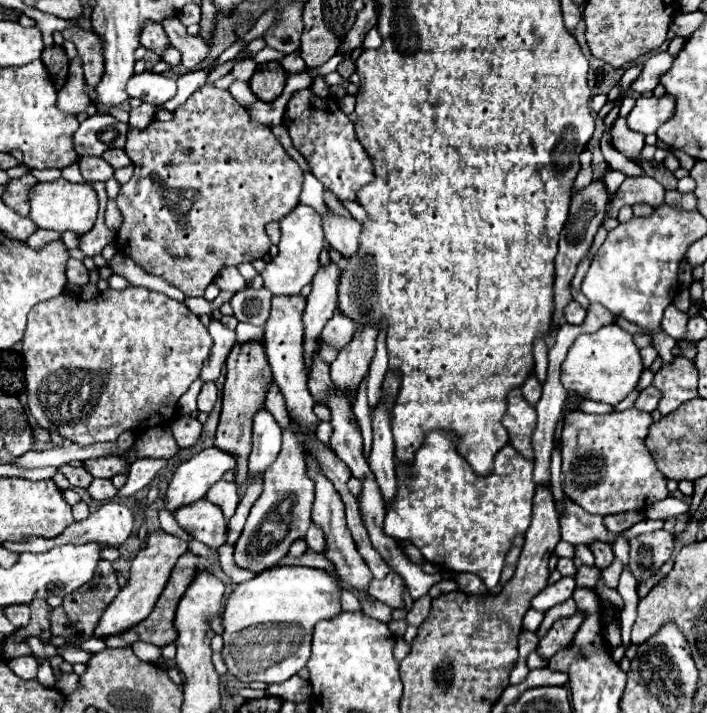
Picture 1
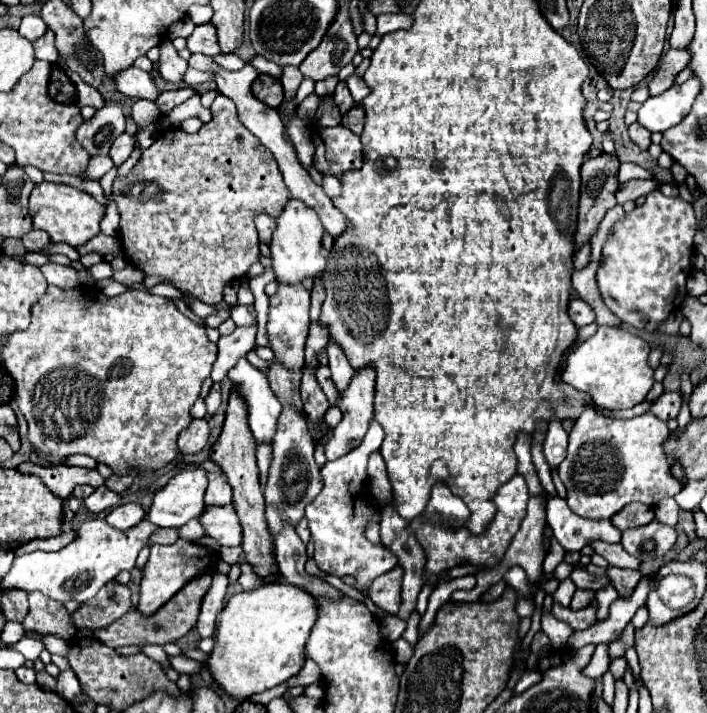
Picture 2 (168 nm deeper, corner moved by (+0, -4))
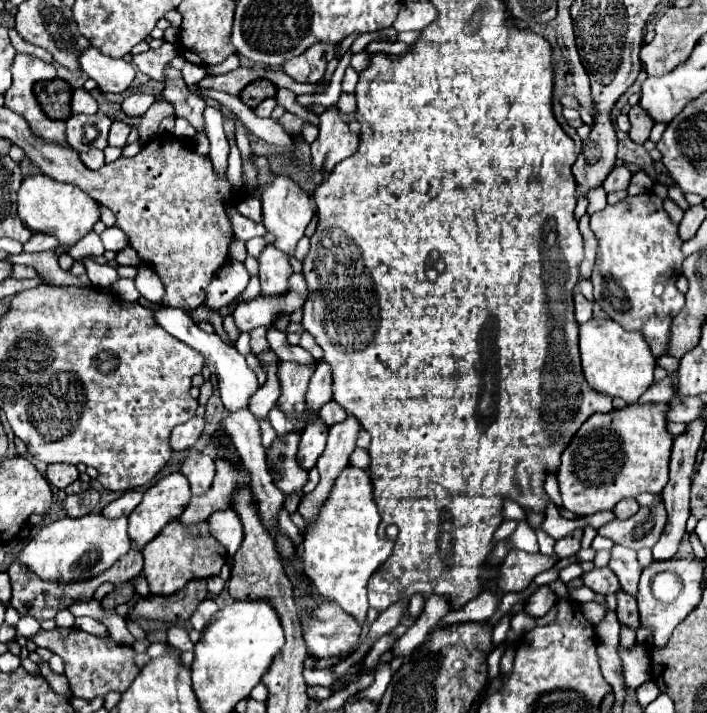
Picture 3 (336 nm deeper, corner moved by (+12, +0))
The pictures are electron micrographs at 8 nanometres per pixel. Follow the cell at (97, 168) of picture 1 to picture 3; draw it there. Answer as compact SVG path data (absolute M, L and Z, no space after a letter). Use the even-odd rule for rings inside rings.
M92 149L92 151L86 151L86 153L80 153L80 159L88 169L100 169L104 165L104 153L100 149Z

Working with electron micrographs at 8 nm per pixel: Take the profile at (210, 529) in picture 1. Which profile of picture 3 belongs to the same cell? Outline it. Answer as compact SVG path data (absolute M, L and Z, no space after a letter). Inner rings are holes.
M232 509L216 511L208 517L208 525L210 525L212 537L218 539L230 555L234 555L242 543L242 523L240 523L238 515Z

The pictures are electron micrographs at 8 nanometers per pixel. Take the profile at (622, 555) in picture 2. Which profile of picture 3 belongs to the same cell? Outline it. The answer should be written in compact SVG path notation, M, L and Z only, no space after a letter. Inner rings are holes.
M616 545L614 549L610 549L610 563L608 567L616 573L616 577L620 579L620 585L626 593L636 595L638 591L638 579L640 579L640 571L642 567L638 565L636 559L636 551L634 549L626 549Z

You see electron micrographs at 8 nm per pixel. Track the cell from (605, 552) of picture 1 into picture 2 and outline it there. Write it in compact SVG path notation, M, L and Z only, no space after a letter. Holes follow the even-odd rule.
M608 567L606 573L612 575L612 587L614 587L614 589L620 593L620 597L624 597L624 599L628 599L628 597L634 593L634 589L636 589L636 585L638 585L638 581L640 581L640 577L642 577L640 571L620 571L620 569L616 569L616 567Z

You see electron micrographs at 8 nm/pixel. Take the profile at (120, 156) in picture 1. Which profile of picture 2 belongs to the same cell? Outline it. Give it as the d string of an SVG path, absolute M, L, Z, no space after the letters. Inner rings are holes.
M122 133L122 135L114 141L114 145L112 145L112 149L110 149L112 161L114 161L116 165L122 165L122 163L130 157L130 153L134 151L134 147L136 147L136 137L134 137L134 135L128 135L128 133Z

